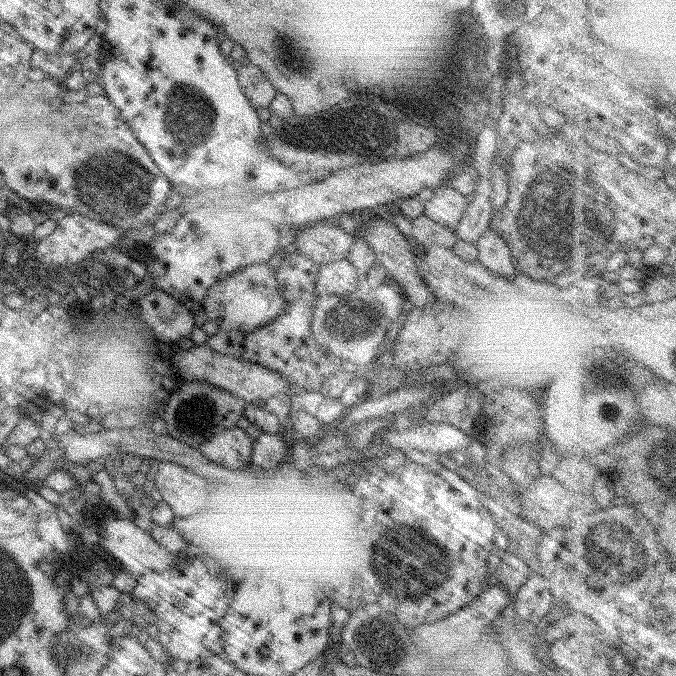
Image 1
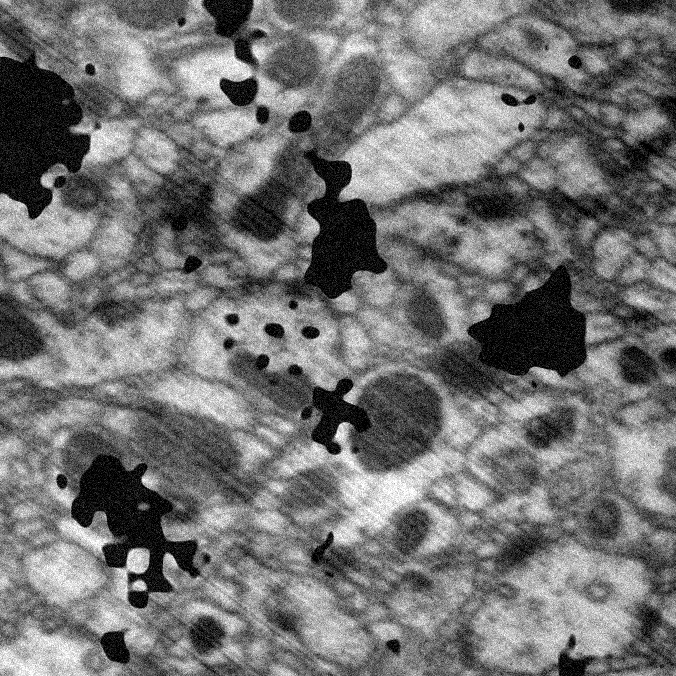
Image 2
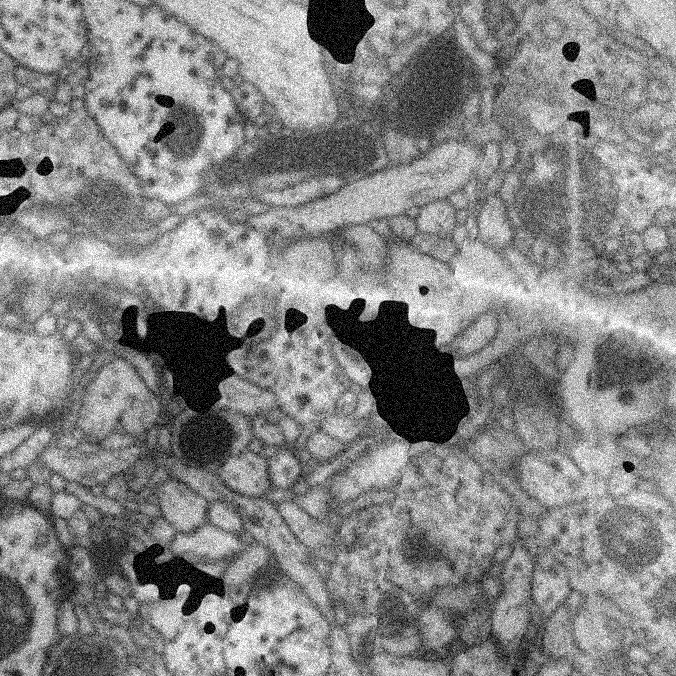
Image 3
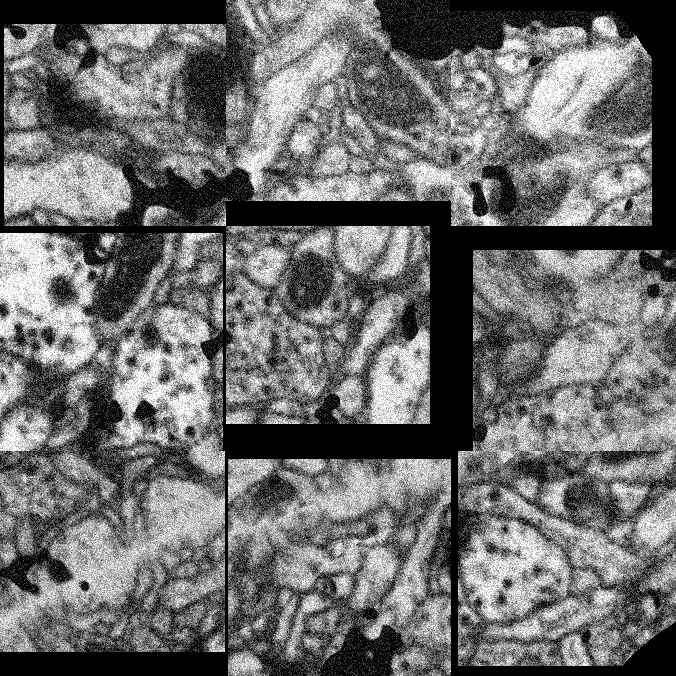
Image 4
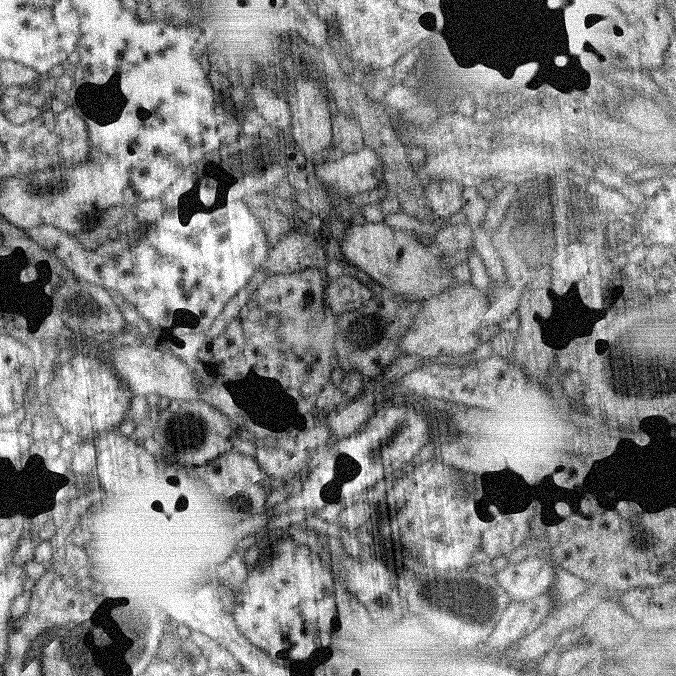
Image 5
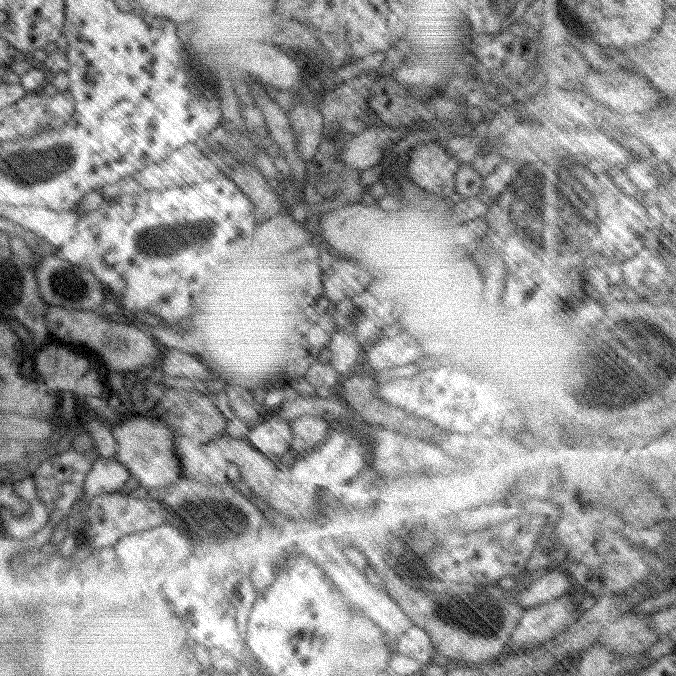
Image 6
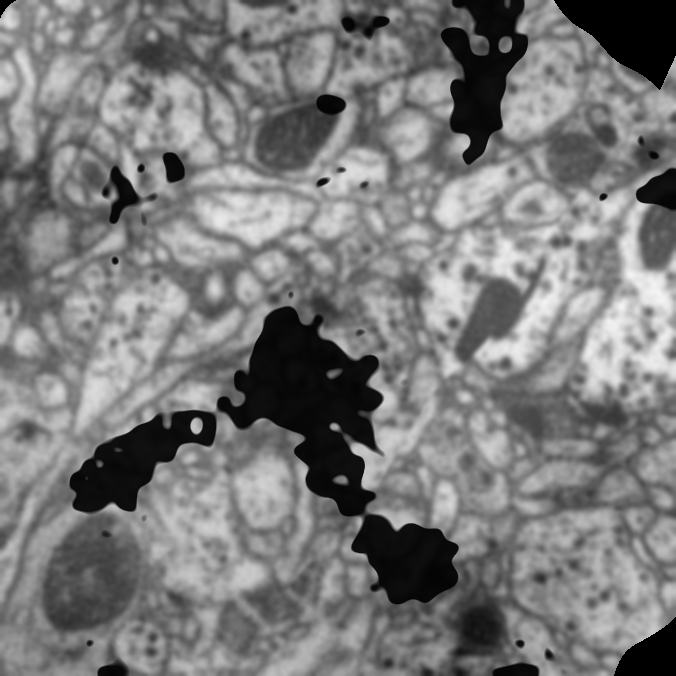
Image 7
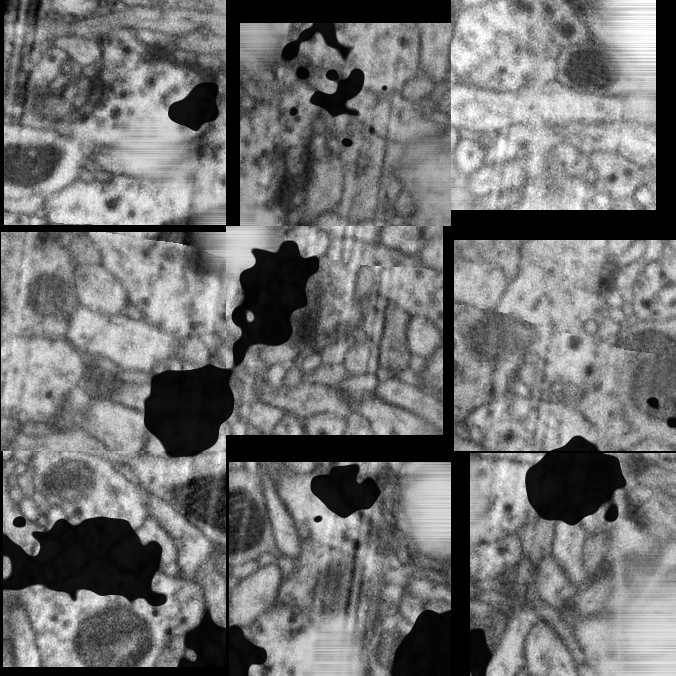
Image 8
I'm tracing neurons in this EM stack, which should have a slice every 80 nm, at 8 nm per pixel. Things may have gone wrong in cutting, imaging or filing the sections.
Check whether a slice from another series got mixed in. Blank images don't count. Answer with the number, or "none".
2

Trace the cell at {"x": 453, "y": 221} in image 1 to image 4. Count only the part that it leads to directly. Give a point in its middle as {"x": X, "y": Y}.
{"x": 304, "y": 137}

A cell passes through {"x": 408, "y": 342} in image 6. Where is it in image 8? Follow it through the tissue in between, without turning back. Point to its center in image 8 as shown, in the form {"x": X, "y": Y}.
{"x": 422, "y": 337}

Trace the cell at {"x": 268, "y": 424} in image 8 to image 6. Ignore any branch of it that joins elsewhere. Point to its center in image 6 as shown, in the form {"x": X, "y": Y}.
{"x": 195, "y": 417}

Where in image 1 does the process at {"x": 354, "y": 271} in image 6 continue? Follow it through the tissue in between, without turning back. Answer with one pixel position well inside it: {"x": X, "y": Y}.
{"x": 339, "y": 277}

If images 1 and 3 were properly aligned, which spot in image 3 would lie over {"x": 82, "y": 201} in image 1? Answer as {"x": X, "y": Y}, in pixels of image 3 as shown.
{"x": 69, "y": 218}

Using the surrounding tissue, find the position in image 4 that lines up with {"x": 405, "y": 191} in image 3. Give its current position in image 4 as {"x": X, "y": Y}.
{"x": 264, "y": 150}

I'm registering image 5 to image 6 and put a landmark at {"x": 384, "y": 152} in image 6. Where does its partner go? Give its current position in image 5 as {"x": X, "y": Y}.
{"x": 395, "y": 170}

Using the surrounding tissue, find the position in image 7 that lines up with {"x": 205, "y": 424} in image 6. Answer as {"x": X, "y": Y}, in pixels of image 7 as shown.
{"x": 330, "y": 218}

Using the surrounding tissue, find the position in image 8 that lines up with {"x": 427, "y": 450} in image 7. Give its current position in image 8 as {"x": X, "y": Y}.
{"x": 375, "y": 212}

